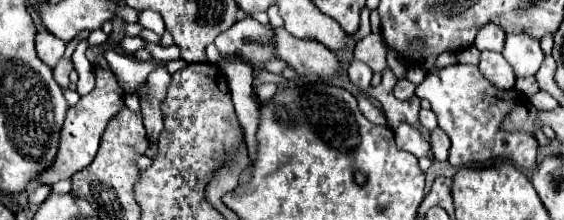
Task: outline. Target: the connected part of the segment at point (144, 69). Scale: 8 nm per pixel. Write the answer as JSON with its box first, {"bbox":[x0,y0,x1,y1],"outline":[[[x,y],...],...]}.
{"bbox":[104,47,158,93],"outline":[[[110,47],[104,51],[104,57],[108,59],[112,71],[118,77],[118,83],[122,85],[122,89],[126,93],[135,93],[138,85],[145,81],[146,77],[158,67],[156,63],[146,61],[144,63],[134,63],[134,59],[130,59],[126,55],[120,55]]]}

